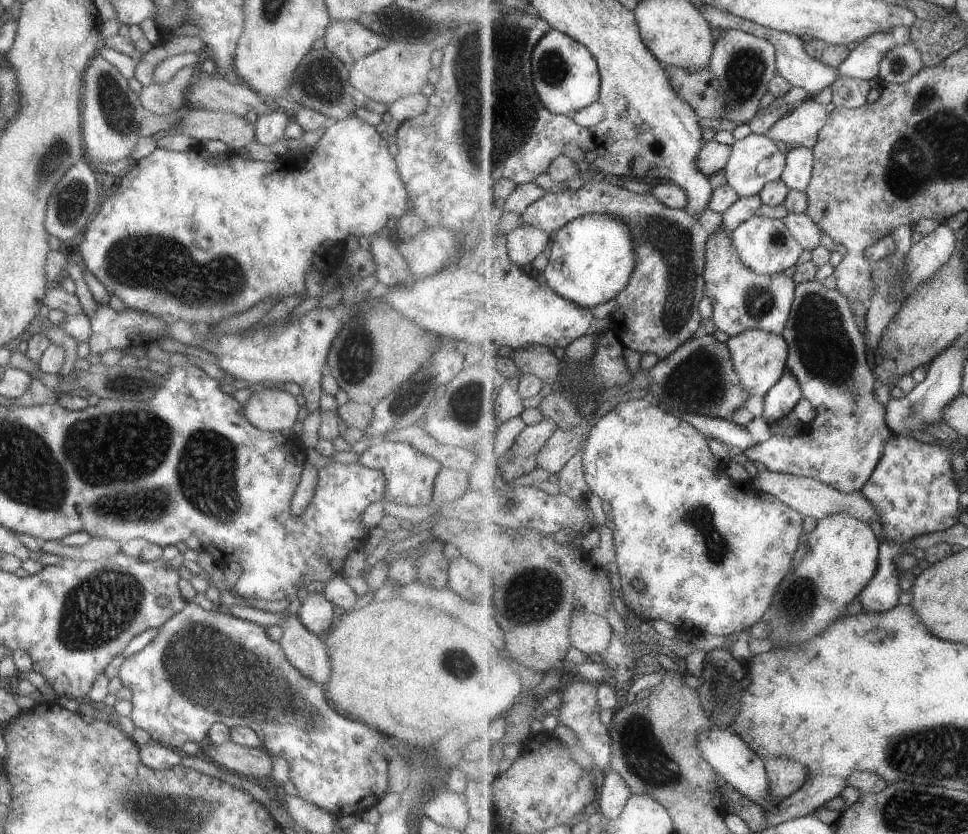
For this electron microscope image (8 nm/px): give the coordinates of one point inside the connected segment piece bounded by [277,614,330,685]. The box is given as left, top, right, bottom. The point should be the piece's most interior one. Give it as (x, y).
(305, 651)

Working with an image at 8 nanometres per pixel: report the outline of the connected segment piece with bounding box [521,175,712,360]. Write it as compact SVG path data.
M597 175L585 182L582 188L572 193L565 188L559 193L546 193L543 198L534 202L521 215L521 221L543 230L555 237L558 230L576 218L597 213L611 213L627 221L636 238L638 252L638 266L631 277L627 288L615 298L618 310L612 314L613 330L617 333L625 347L636 350L640 354L649 352L655 354L659 360L666 359L682 344L700 334L703 318L699 314L699 304L706 296L706 282L704 270L707 262L706 250L710 240L708 230L687 210L675 210L659 202L655 195L637 194L626 190L619 183L609 177Z

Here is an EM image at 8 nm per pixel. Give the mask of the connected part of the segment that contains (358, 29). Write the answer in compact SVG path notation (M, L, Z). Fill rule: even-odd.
M330 21L322 39L324 48L348 66L387 44L356 21Z

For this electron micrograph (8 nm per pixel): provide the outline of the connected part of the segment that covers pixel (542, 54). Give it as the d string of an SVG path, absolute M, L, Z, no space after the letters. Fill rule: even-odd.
M551 29L535 47L532 77L543 104L557 114L570 115L597 103L601 98L602 74L598 60L583 43L557 29Z

